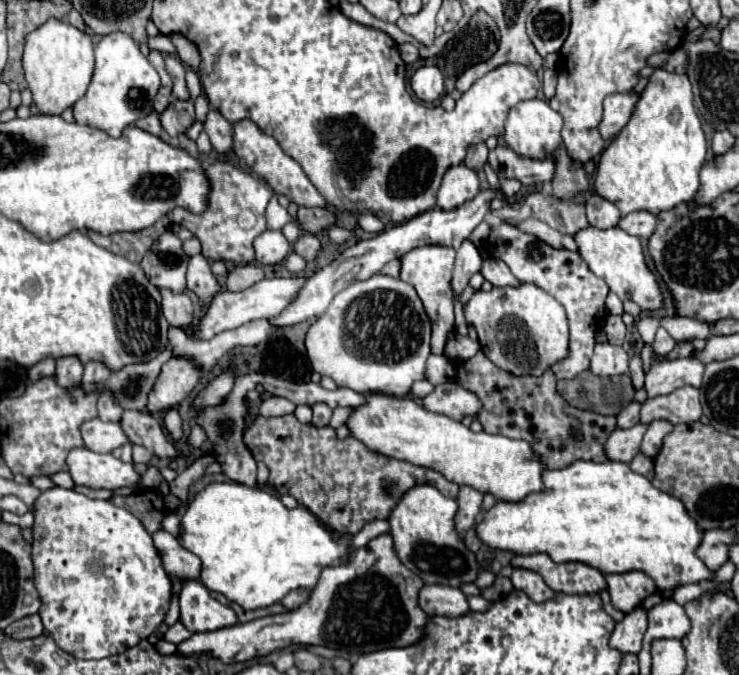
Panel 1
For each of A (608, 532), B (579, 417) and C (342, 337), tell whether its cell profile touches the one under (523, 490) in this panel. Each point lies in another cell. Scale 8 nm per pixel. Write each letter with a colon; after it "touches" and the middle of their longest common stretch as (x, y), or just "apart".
A: touches (528, 493)
B: touches (518, 439)
C: touches (387, 394)

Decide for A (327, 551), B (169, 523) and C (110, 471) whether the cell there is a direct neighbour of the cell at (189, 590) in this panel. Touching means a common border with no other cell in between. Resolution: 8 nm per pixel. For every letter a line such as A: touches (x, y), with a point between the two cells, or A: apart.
A: touches (204, 586)
B: apart
C: apart

